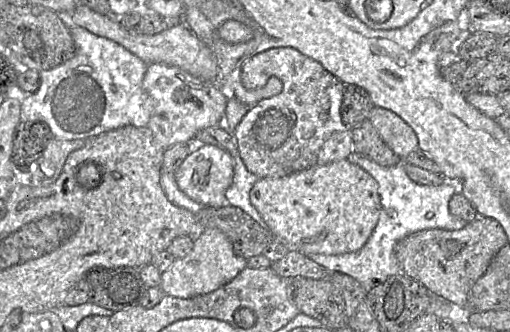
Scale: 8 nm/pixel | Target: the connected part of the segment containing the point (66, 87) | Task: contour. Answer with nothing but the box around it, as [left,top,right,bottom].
[21,27,152,140]

